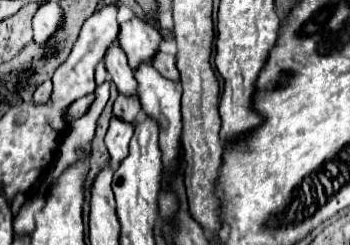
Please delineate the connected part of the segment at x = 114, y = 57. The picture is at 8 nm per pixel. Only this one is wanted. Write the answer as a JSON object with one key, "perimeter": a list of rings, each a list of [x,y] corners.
{"perimeter":[[[114,39],[114,41],[108,45],[106,55],[104,55],[104,65],[106,65],[108,77],[116,83],[116,87],[118,87],[120,93],[136,95],[136,79],[134,79],[134,73],[132,73],[130,65],[128,65],[126,53],[124,53],[124,49],[120,47],[118,39]]]}

